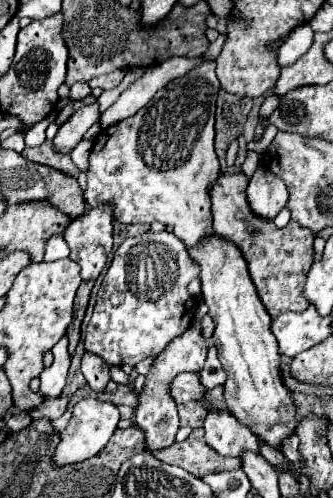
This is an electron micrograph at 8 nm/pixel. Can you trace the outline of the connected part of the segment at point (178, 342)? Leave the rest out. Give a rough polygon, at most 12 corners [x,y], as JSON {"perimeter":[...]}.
{"perimeter":[[201,330],[169,342],[153,360],[139,396],[137,424],[147,452],[167,448],[179,430],[169,384],[201,370]]}

